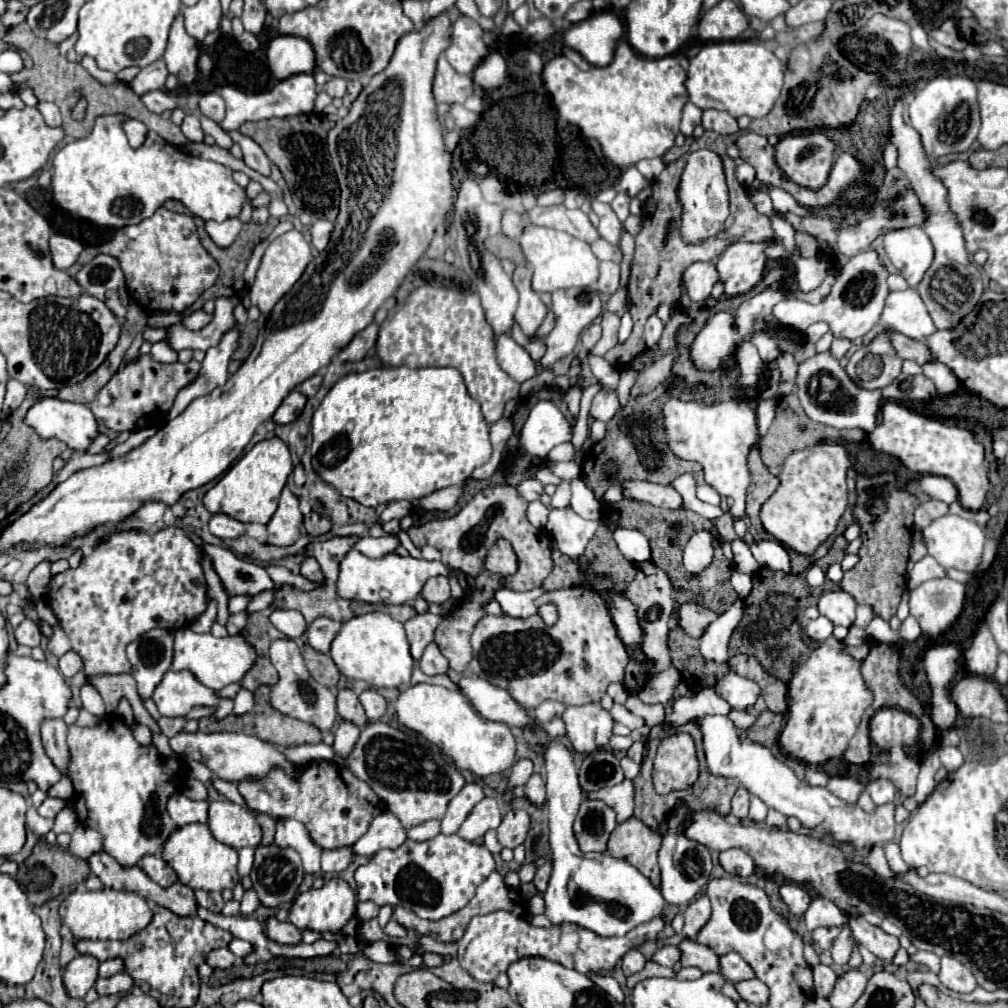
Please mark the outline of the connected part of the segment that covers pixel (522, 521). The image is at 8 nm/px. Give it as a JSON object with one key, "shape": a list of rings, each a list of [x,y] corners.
{"shape":[[[515,486],[487,488],[475,494],[473,500],[463,510],[459,510],[453,518],[433,520],[423,526],[411,526],[407,534],[417,548],[423,548],[427,544],[435,546],[443,556],[441,562],[449,564],[451,568],[463,570],[469,576],[479,576],[481,572],[485,572],[485,558],[491,546],[497,540],[505,538],[507,542],[511,542],[511,548],[517,556],[517,566],[519,566],[515,574],[507,576],[507,588],[517,592],[527,592],[527,590],[539,588],[541,582],[553,570],[549,536],[543,530],[529,524],[525,516],[527,504],[529,502],[519,494]]]}

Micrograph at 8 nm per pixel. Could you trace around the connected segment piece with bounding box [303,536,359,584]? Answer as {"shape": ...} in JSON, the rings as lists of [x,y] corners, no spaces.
{"shape":[[[343,536],[343,538],[331,538],[327,542],[311,542],[303,550],[303,556],[313,556],[321,564],[325,580],[335,584],[341,558],[357,544],[357,540],[359,536]]]}

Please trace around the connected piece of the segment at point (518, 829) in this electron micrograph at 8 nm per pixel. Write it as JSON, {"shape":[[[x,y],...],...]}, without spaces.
{"shape":[[[509,810],[503,816],[501,826],[497,828],[497,838],[501,846],[507,848],[515,848],[523,844],[527,834],[529,834],[529,816],[525,810]]]}

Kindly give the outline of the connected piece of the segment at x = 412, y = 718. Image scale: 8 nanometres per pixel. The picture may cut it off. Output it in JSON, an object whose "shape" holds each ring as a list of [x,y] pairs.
{"shape":[[[433,684],[411,686],[401,692],[399,700],[395,702],[395,712],[403,726],[437,744],[459,770],[469,770],[475,776],[489,776],[505,772],[515,762],[517,748],[509,726],[481,718],[459,690]]]}

